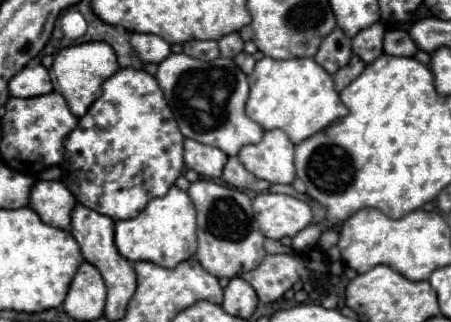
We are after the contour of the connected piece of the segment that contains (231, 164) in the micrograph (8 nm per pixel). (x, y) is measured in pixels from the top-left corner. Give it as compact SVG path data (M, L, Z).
M233 156L229 158L229 162L225 164L223 176L221 176L227 184L239 188L239 190L253 190L253 192L265 192L271 188L271 182L267 180L259 180L255 178L251 172L245 170L245 166Z

